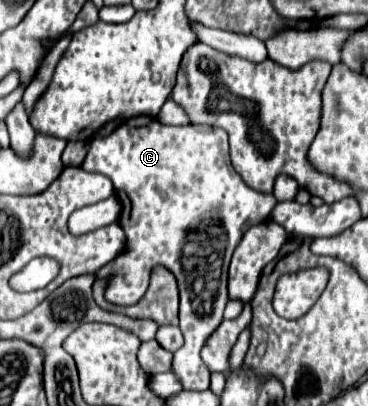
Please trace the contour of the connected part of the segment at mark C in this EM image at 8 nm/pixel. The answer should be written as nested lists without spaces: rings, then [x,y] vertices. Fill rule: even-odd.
[[[133,116],[119,124],[109,136],[97,136],[89,146],[81,168],[97,170],[111,178],[115,194],[123,206],[119,224],[127,234],[127,248],[97,274],[97,278],[109,278],[105,298],[113,304],[135,304],[147,290],[147,274],[151,272],[151,268],[155,264],[167,266],[175,274],[179,284],[179,328],[185,338],[185,344],[173,354],[173,372],[181,380],[185,390],[207,390],[211,372],[201,360],[201,348],[223,322],[223,308],[229,300],[227,270],[231,254],[251,226],[261,224],[269,218],[271,210],[277,204],[275,196],[255,192],[253,188],[247,188],[247,184],[243,184],[241,176],[229,164],[229,144],[223,130],[211,126],[165,126],[151,116]],[[199,228],[203,228],[207,238],[215,234],[215,240],[219,240],[215,244],[219,246],[207,246],[205,254],[201,254],[201,250],[187,252],[189,242],[193,242],[191,236],[199,232]]]

